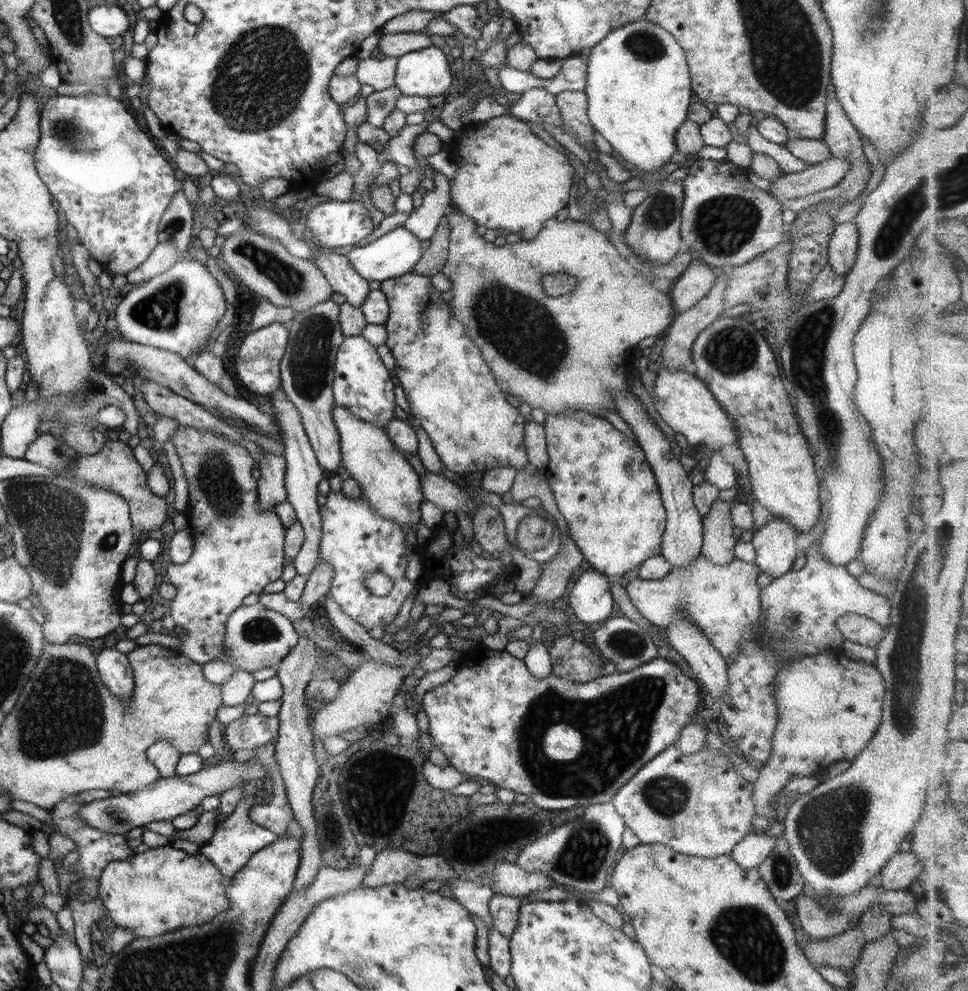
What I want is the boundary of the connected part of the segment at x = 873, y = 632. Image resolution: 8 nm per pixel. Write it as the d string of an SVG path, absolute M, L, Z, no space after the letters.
M843 614L839 617L835 625L844 640L875 648L883 639L885 630L873 620L869 621L859 614Z

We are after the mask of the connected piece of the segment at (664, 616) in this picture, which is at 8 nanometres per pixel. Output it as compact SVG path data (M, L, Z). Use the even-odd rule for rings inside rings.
M701 554L695 561L685 569L673 569L669 571L667 576L659 578L659 580L643 580L633 579L626 581L624 587L625 594L629 598L629 602L635 606L635 610L639 612L642 618L645 618L651 625L666 630L673 615L677 611L683 611L686 618L690 620L700 629L706 640L713 645L714 649L721 654L726 663L733 659L735 653L741 651L741 643L743 641L754 640L754 630L756 630L756 621L759 613L761 613L761 602L759 600L759 587L757 586L758 569L753 563L745 563L741 560L731 560L726 566L714 566L708 562Z

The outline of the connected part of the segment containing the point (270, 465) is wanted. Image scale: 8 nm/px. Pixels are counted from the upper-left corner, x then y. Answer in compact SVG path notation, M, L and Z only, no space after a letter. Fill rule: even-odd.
M263 449L258 468L261 472L257 484L258 512L272 510L276 504L287 500L284 490L284 476L286 462L284 457L277 457L271 453L266 453Z

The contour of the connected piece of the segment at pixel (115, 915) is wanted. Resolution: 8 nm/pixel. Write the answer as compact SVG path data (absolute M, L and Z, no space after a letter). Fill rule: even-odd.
M170 844L135 852L127 860L113 860L98 878L98 896L115 926L133 931L133 938L149 938L181 927L207 923L225 911L229 902L225 889L231 879L223 878L213 863L199 852L188 854Z

